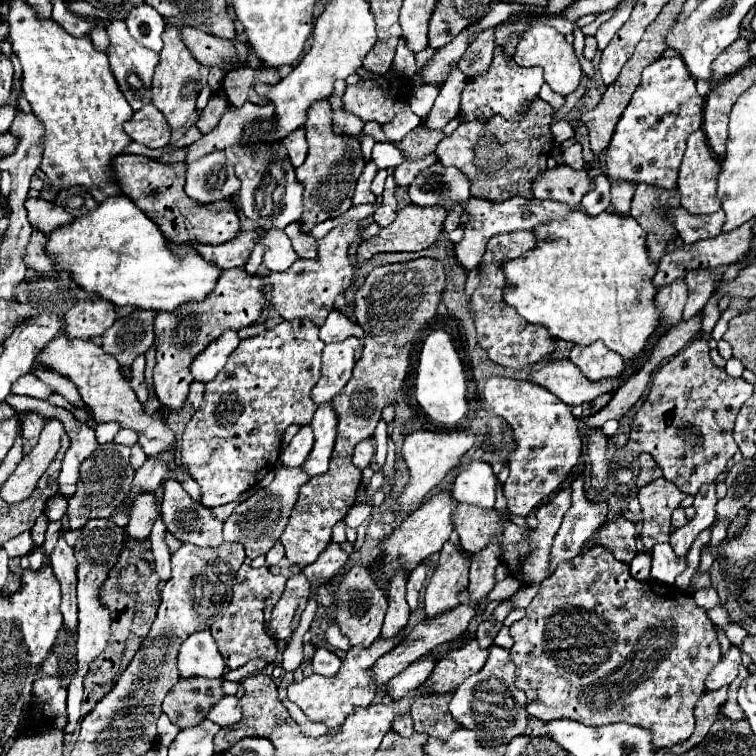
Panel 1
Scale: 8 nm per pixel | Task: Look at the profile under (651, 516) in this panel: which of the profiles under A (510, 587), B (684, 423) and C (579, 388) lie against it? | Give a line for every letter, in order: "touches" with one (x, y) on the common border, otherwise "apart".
A: apart
B: touches (675, 485)
C: apart

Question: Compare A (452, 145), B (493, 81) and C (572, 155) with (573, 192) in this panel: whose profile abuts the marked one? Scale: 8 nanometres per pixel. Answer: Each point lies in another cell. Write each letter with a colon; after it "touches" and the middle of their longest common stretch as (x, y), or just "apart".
A: touches (534, 180)
B: apart
C: touches (575, 168)

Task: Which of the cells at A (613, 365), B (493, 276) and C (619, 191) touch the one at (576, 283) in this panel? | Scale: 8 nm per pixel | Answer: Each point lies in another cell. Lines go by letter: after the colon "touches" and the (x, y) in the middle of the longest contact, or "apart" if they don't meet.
A: touches (607, 346)
B: touches (509, 285)
C: touches (618, 213)

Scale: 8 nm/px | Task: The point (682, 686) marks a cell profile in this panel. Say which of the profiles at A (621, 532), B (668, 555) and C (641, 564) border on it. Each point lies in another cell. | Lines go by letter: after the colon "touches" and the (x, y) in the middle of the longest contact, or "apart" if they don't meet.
A: touches (612, 553)
B: touches (661, 582)
C: touches (636, 578)

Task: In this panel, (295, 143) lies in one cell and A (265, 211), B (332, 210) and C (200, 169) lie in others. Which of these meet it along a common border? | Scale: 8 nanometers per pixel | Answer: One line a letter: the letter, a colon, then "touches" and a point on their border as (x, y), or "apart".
A: touches (287, 155)
B: touches (307, 149)
C: apart

